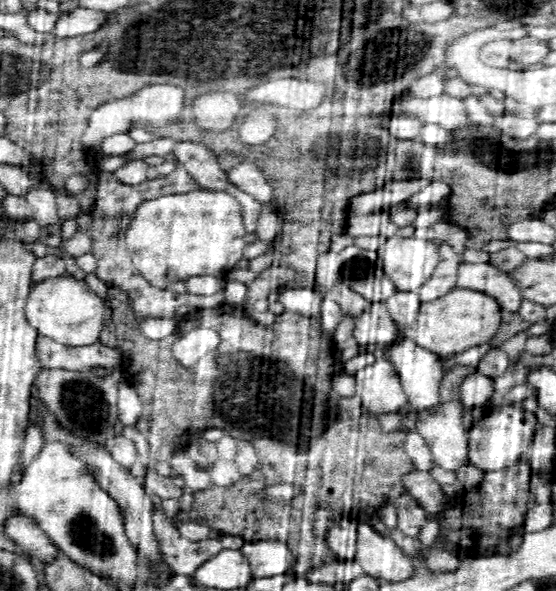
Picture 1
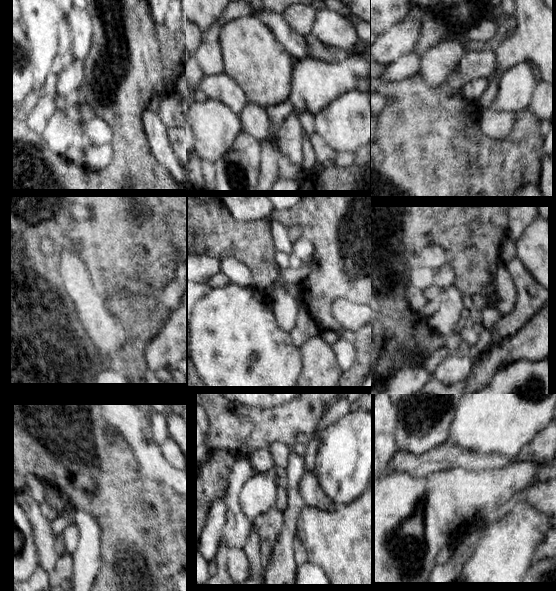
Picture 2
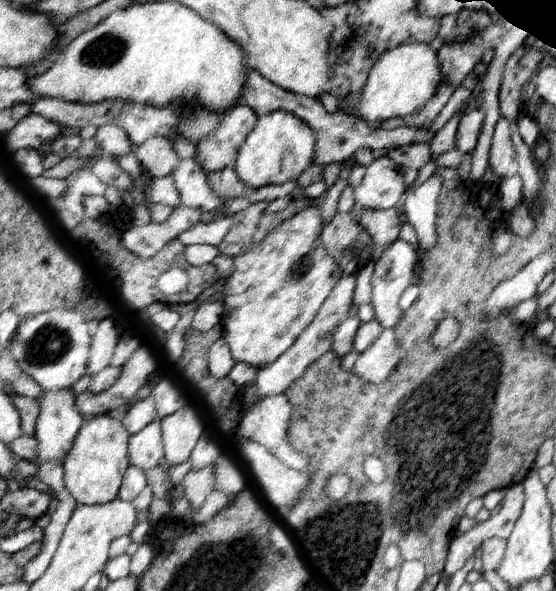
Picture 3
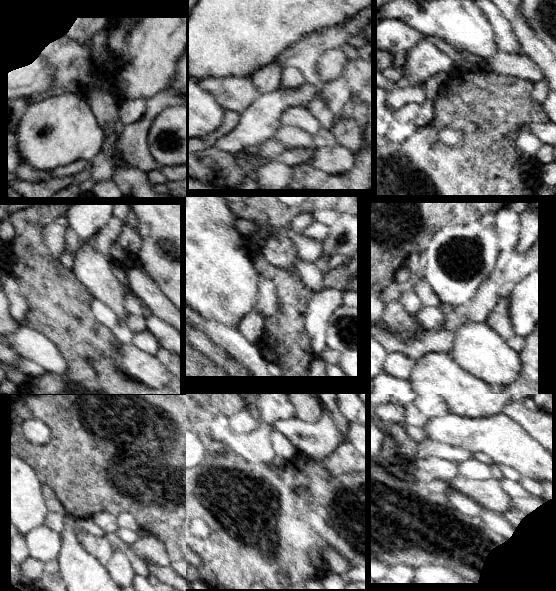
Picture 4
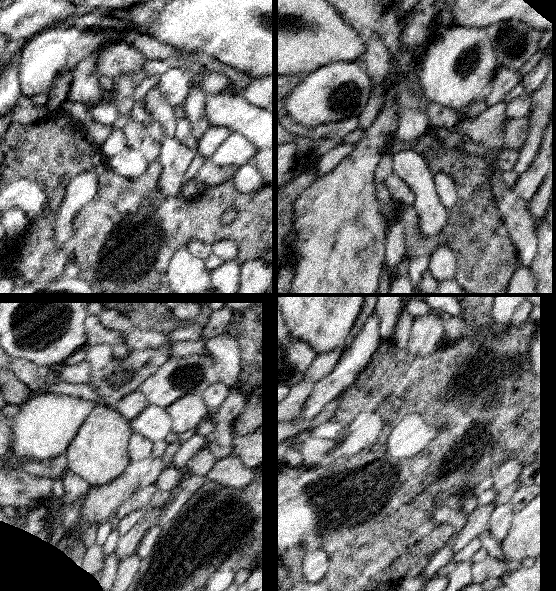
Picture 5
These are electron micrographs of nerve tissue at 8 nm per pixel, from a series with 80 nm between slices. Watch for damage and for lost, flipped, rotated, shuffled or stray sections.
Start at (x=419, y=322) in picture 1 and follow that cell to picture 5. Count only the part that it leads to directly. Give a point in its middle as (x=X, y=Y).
(x=96, y=454)

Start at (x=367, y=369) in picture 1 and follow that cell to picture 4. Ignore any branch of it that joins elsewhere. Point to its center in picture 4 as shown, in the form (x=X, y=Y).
(x=458, y=259)

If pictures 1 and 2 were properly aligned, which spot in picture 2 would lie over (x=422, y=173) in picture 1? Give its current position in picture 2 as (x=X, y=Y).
(x=140, y=127)

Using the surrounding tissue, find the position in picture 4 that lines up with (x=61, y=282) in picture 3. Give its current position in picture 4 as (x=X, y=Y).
(x=438, y=210)

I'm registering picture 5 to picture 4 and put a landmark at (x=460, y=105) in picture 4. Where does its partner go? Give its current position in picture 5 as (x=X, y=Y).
(x=71, y=152)

